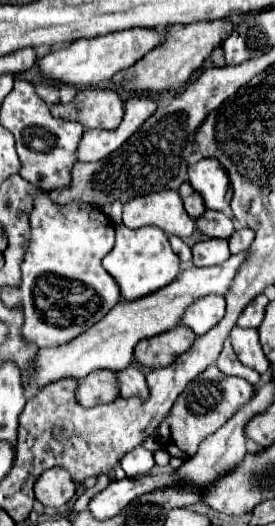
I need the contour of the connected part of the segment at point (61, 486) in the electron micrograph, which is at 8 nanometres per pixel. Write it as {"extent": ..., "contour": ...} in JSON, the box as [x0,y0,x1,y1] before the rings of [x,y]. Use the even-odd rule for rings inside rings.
{"extent":[34,466,76,508],"contour":[[[56,466],[46,470],[34,486],[36,492],[36,500],[42,502],[44,506],[54,506],[60,508],[64,506],[74,494],[76,494],[76,482],[72,480],[72,476],[68,474],[68,470]]]}

